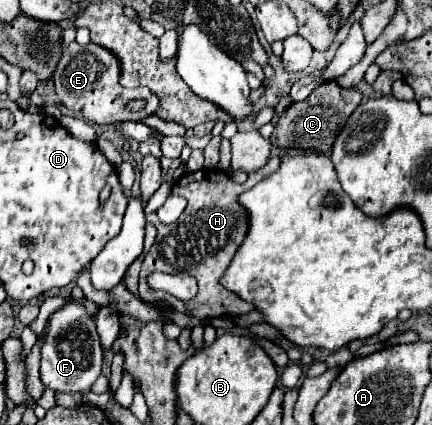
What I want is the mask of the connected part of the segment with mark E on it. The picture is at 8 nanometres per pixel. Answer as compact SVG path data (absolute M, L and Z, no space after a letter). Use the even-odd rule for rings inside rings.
M76 41L62 49L62 57L52 75L56 95L60 97L62 105L80 113L86 121L92 121L98 125L114 125L120 121L140 121L158 109L158 97L148 87L126 89L118 83L118 77L120 77L120 63L108 49L94 43L78 45ZM134 99L146 101L146 107L142 111L128 109L128 103Z

